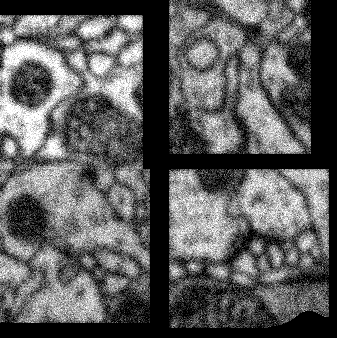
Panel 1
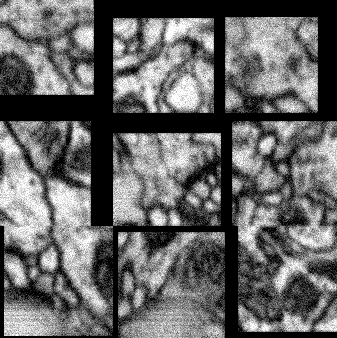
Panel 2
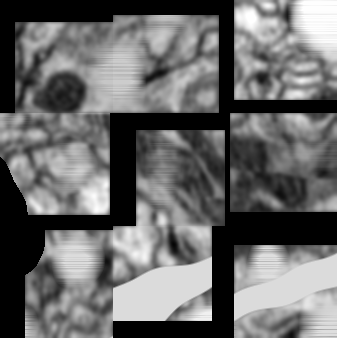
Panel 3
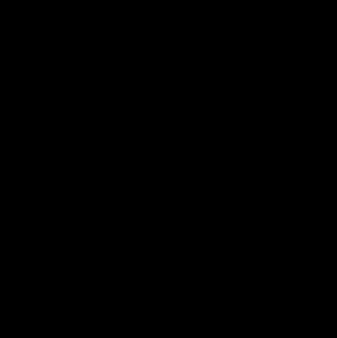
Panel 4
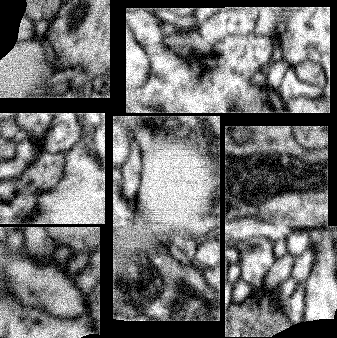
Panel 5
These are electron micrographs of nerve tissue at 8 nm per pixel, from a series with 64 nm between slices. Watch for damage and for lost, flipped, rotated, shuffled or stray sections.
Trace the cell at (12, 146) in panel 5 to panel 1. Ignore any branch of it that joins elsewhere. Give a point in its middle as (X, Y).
(57, 204)

